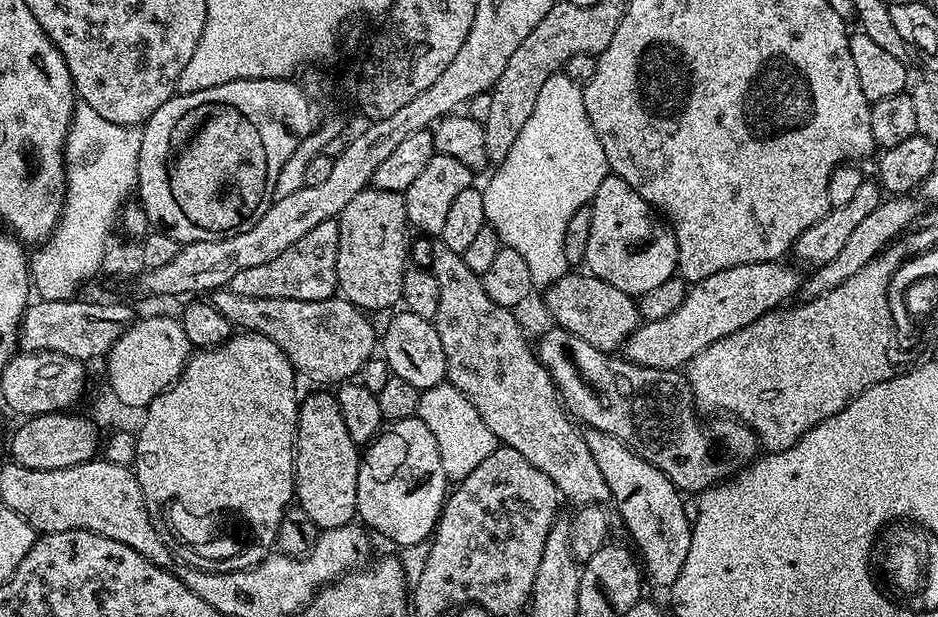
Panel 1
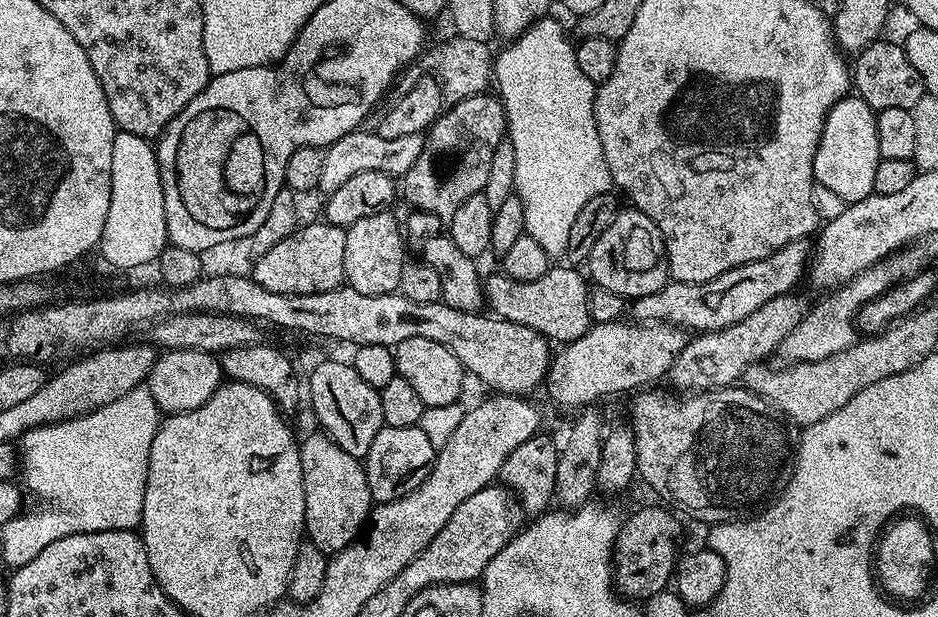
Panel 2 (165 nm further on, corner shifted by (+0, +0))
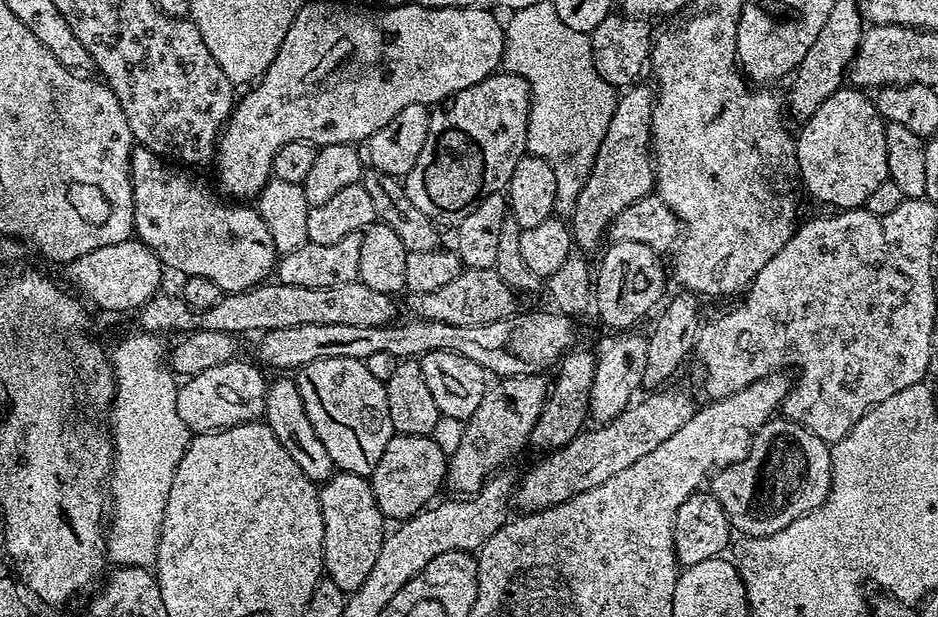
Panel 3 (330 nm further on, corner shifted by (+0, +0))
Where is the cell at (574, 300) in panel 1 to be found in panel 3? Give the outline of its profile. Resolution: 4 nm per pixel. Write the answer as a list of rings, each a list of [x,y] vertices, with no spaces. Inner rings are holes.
[[[464,268],[454,282],[432,290],[430,294],[413,295],[412,308],[417,317],[434,322],[450,322],[454,326],[474,326],[498,322],[517,311],[517,293],[506,284],[494,268]]]

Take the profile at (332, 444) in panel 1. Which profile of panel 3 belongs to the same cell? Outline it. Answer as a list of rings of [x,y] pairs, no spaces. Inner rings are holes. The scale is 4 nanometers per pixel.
[[[333,471],[331,478],[319,485],[318,491],[324,527],[324,571],[327,579],[338,582],[338,586],[346,594],[354,593],[358,590],[358,586],[362,586],[362,582],[366,582],[374,562],[378,562],[378,550],[382,550],[382,542],[386,535],[386,527],[384,528],[386,518],[380,513],[371,483],[358,474]]]

